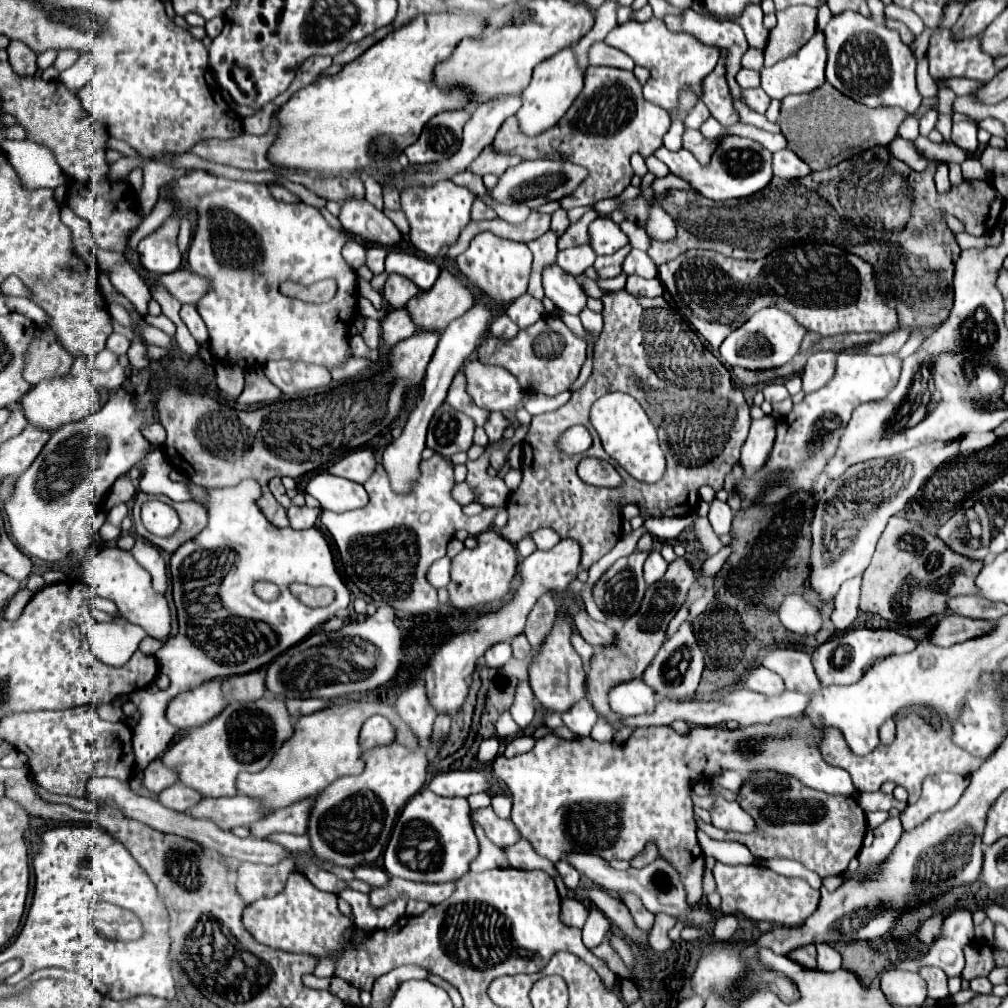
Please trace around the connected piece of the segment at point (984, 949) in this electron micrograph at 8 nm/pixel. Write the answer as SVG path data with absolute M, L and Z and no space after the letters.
M970 943L966 949L966 967L962 971L964 979L972 979L972 977L986 977L990 973L990 969L994 969L994 961L992 961L992 949L988 945L976 945Z

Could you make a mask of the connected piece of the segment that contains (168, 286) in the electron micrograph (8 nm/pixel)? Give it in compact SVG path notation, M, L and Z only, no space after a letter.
M178 269L174 273L162 275L158 279L158 285L162 285L180 303L196 303L202 295L206 295L208 289L206 279L190 273L188 269Z

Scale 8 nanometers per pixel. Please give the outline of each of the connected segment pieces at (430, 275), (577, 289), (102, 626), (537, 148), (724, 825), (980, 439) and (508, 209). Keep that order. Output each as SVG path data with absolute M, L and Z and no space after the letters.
M390 251L388 257L386 257L386 271L380 273L380 275L374 275L372 287L374 287L376 291L382 291L386 279L388 279L392 273L398 273L398 275L410 279L410 281L416 283L422 291L426 291L426 289L430 289L430 287L434 285L434 281L438 279L440 267L438 267L438 263L434 263L434 261L430 261L430 259L422 259L422 257L404 253L404 251Z
M558 265L546 267L544 275L542 275L542 283L544 283L544 293L548 299L552 299L552 303L572 315L580 315L582 309L586 307L586 295L582 291L582 287L574 281L572 275L564 273Z
M116 615L110 623L94 623L94 627L88 631L92 653L102 663L112 667L122 667L144 637L146 631L142 627L128 623L120 615Z
M588 67L586 85L584 85L582 93L574 99L574 103L566 111L566 115L554 127L550 127L550 131L544 131L544 135L534 135L534 137L522 135L522 131L516 123L516 117L510 117L500 127L492 145L500 153L520 155L522 159L566 159L566 161L584 165L590 171L590 175L572 195L568 195L560 201L562 209L568 211L578 205L594 205L600 199L618 197L630 185L630 179L634 177L632 167L630 167L630 155L640 153L644 157L650 157L658 147L662 147L662 137L668 129L670 129L670 115L662 107L644 99L642 85L638 85L638 79L634 77L632 71L624 71L624 69L616 69L616 67Z
M712 791L710 795L714 799L714 807L710 811L714 827L724 831L738 831L738 833L754 831L754 819L736 801L728 801L716 791Z
M992 431L983 434L969 434L962 439L959 454L968 455L968 453L974 453L974 451L982 451L982 449L994 445L997 440L998 437Z
M490 195L484 197L484 203L488 207L492 207L498 213L498 217L508 221L508 223L522 223L530 215L530 209L524 203L510 203L510 205L508 203L498 203Z

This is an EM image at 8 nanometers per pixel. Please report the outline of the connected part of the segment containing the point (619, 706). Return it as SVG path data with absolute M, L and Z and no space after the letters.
M632 679L620 683L610 691L610 707L622 717L636 717L644 713L654 713L658 697L642 679Z

